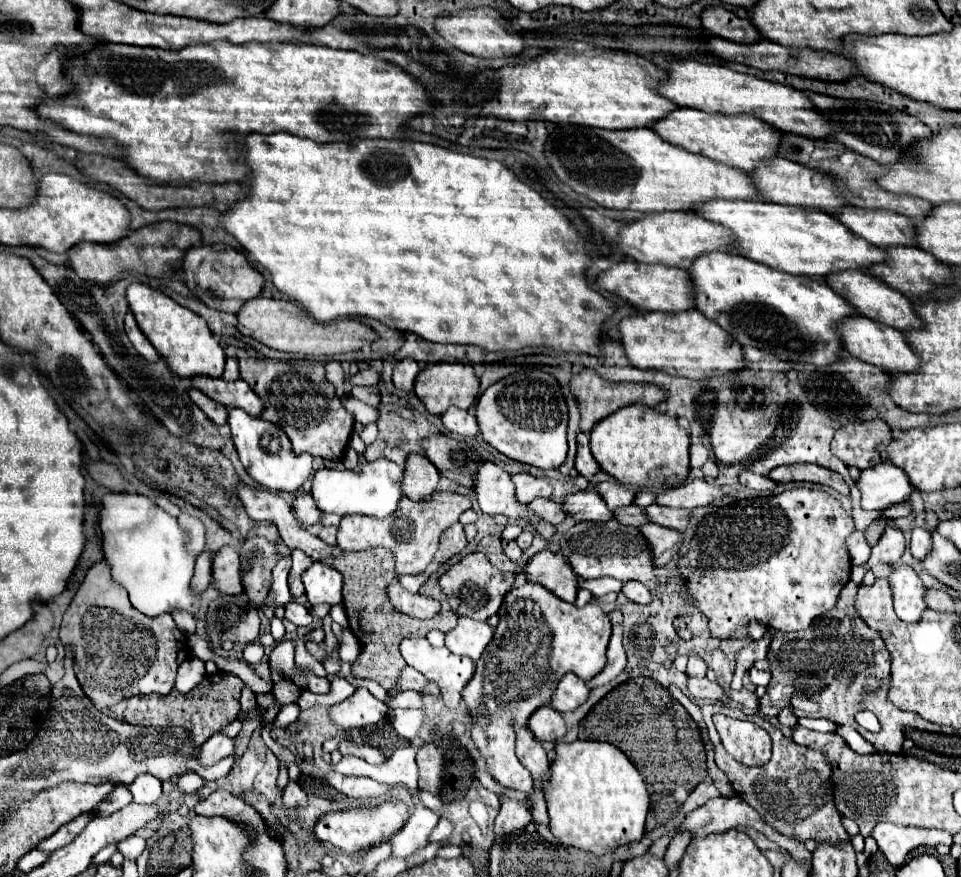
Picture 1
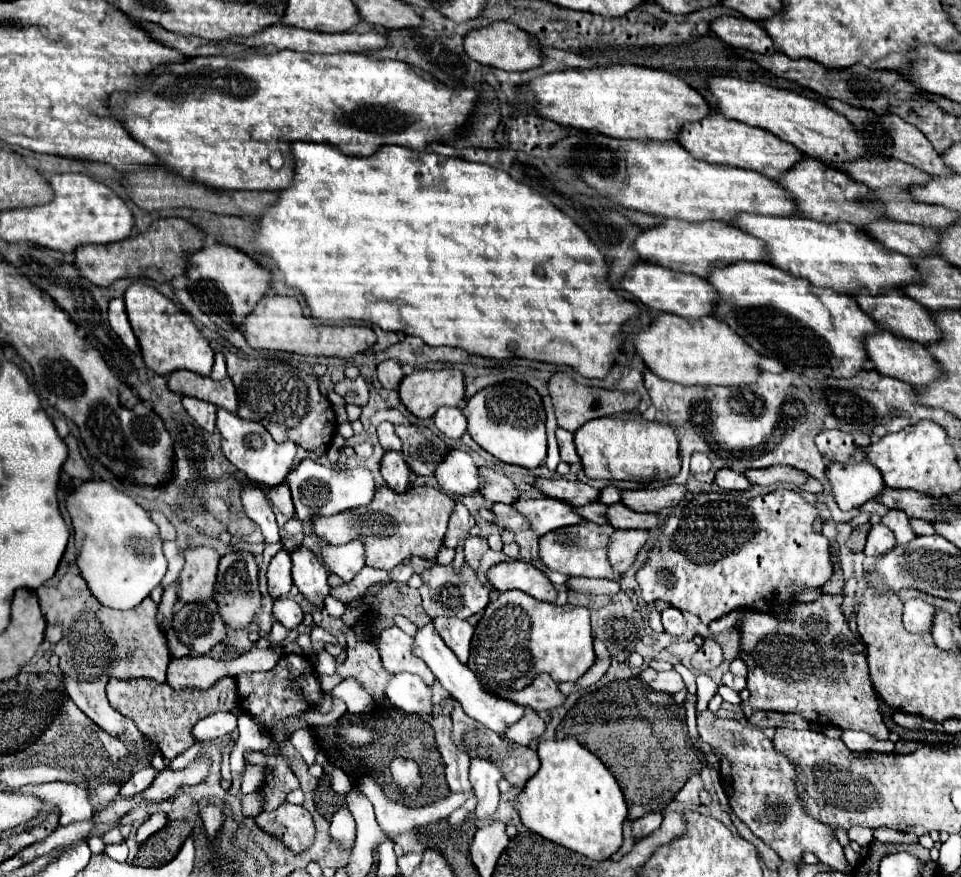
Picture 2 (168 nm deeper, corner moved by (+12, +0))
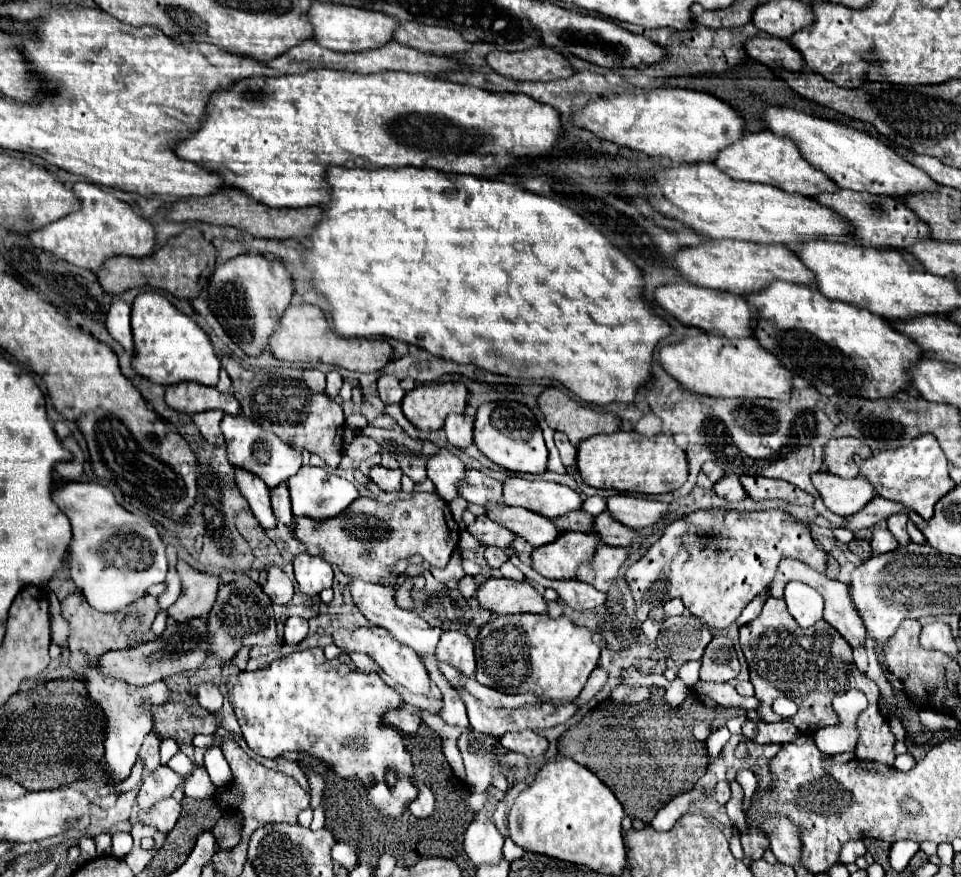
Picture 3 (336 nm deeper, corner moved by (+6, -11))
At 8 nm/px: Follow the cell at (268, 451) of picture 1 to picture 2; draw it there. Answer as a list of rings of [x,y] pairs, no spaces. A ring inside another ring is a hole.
[[[217,410],[217,430],[221,436],[221,450],[225,454],[225,458],[237,468],[241,470],[251,482],[263,484],[263,486],[277,486],[285,480],[285,476],[289,474],[289,470],[293,468],[293,458],[297,452],[295,442],[287,440],[283,444],[277,444],[271,434],[267,432],[265,426],[261,426],[259,422],[251,422],[251,420],[243,420],[237,414],[231,414],[227,410]]]

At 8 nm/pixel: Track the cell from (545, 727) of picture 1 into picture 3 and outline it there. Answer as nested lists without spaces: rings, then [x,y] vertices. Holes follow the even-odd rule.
[[[529,729],[521,733],[505,733],[499,743],[509,751],[523,753],[525,757],[539,757],[547,751],[547,739]]]

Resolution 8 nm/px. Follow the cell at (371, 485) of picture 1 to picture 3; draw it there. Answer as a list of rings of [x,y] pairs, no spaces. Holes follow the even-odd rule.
[[[301,467],[297,475],[289,477],[287,487],[291,491],[291,503],[293,503],[293,515],[295,517],[309,517],[315,521],[327,521],[337,515],[341,515],[355,499],[359,499],[359,489],[333,473],[327,473],[323,467]]]

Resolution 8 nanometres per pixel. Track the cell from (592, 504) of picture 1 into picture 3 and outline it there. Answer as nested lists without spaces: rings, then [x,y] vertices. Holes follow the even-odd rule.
[[[501,507],[501,511],[487,511],[487,515],[491,519],[497,519],[497,523],[501,523],[503,527],[517,531],[517,535],[529,541],[533,547],[553,543],[561,535],[561,531],[555,527],[551,519],[539,513],[533,513],[529,509]]]

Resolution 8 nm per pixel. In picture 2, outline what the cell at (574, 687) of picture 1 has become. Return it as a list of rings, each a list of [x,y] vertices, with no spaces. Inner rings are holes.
[[[541,674],[537,676],[527,688],[523,690],[507,690],[505,692],[505,698],[509,698],[511,702],[515,704],[521,704],[521,706],[529,706],[533,708],[535,712],[541,712],[541,710],[553,710],[557,706],[563,704],[565,696],[559,692],[557,688],[557,682],[551,680],[549,674]]]

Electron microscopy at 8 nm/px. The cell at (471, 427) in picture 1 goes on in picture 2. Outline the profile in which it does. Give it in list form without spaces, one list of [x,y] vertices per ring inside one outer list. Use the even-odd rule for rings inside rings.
[[[441,406],[433,416],[433,420],[435,420],[435,426],[449,438],[461,438],[463,432],[467,430],[467,422],[461,408]]]

